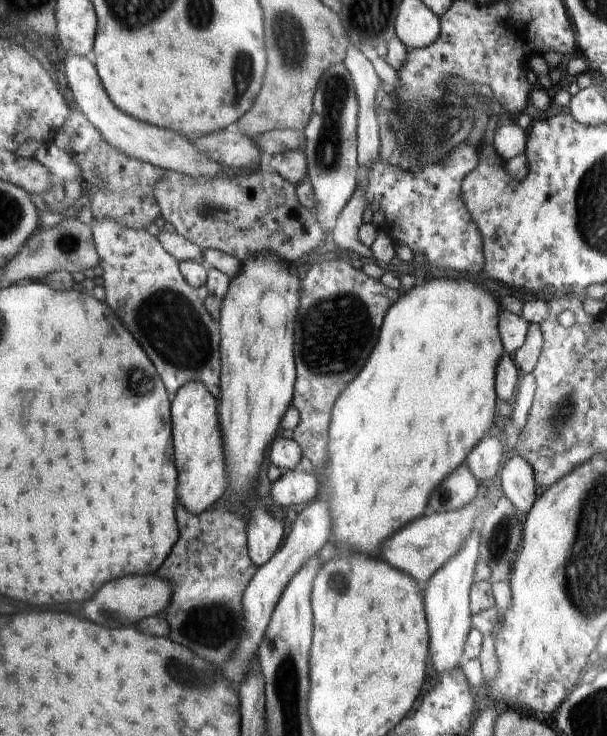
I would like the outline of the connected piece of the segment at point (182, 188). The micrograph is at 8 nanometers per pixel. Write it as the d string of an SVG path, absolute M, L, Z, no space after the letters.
M260 166L256 170L245 170L244 175L236 175L231 179L205 179L202 177L194 178L190 175L185 175L176 171L166 171L163 177L154 185L153 195L158 203L161 217L165 222L170 222L176 229L176 232L183 236L186 240L197 244L201 249L216 249L230 256L235 256L241 263L245 263L246 260L252 257L261 256L262 253L272 253L275 257L278 257L284 262L294 262L298 260L300 256L304 254L314 253L314 250L322 252L320 246L323 246L324 239L326 238L325 226L317 219L317 214L314 210L306 208L297 197L295 193L295 185L288 182L283 176L278 173L269 170L267 167Z

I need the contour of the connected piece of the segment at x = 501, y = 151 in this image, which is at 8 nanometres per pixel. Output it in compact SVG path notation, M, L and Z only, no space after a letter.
M512 119L498 124L493 131L496 152L506 161L525 153L527 136Z

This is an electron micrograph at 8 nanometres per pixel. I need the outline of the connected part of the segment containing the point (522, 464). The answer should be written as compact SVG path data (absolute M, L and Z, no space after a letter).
M512 453L500 474L500 486L515 511L524 517L537 499L535 478L530 464Z

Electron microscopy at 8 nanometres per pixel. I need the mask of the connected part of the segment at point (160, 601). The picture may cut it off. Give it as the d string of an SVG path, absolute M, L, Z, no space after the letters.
M156 574L126 576L126 578L118 578L118 580L104 584L96 592L94 600L88 600L82 606L82 610L90 620L94 620L100 626L122 628L122 626L136 624L138 620L164 613L165 608L169 605L172 593L170 582Z

